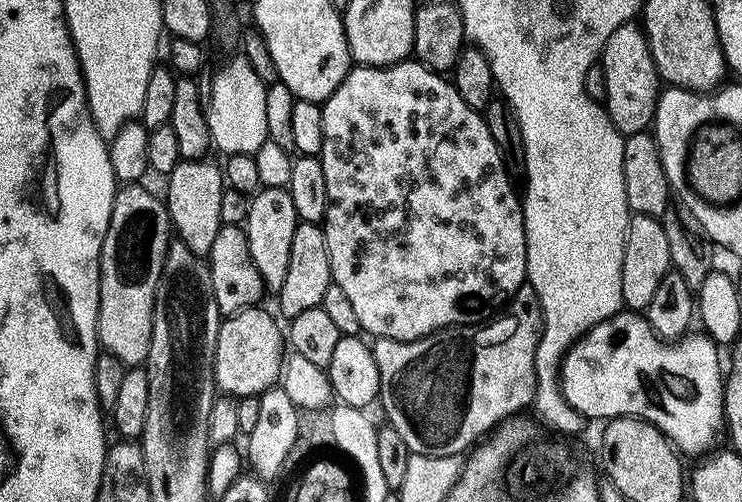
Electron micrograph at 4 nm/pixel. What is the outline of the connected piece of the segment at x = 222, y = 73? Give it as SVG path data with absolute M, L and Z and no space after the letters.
M236 54L225 60L228 61L217 70L212 80L212 89L206 92L206 115L212 148L224 156L251 156L268 141L266 85L244 55Z

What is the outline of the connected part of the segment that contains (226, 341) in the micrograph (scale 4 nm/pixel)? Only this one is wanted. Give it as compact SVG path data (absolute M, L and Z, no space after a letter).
M260 306L243 308L241 312L227 317L218 330L218 342L214 350L216 387L229 397L259 396L268 388L277 387L286 340L281 325L280 328L276 325L277 317L272 317L262 309Z

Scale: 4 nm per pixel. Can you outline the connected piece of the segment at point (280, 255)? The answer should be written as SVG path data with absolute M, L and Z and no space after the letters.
M261 187L251 193L249 200L252 201L248 204L248 213L244 216L242 227L250 258L254 266L258 266L265 293L278 294L282 290L282 282L286 279L286 266L290 266L290 241L294 238L298 223L294 200L290 198L287 187Z

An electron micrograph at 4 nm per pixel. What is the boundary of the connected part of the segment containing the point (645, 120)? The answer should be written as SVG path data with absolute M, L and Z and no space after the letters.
M636 22L618 26L618 30L614 30L610 38L606 38L606 46L598 63L605 72L606 82L606 96L602 104L612 125L624 136L645 131L651 125L652 116L656 112L656 98L662 91L662 81L656 73L643 27Z

